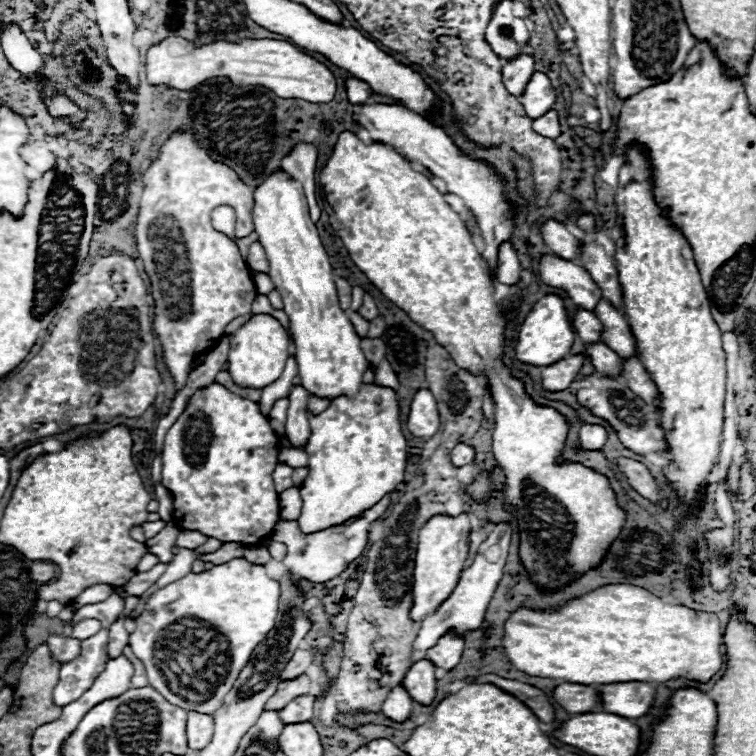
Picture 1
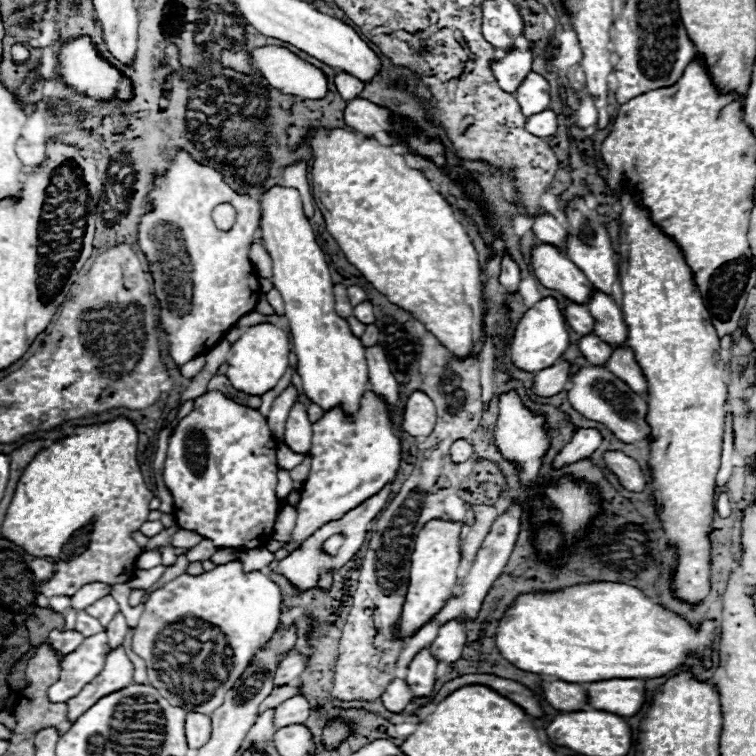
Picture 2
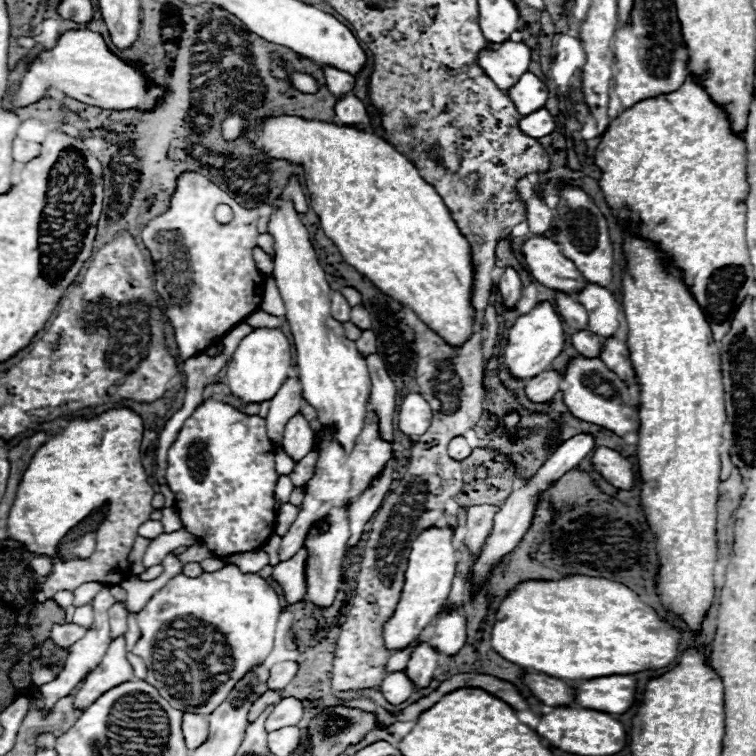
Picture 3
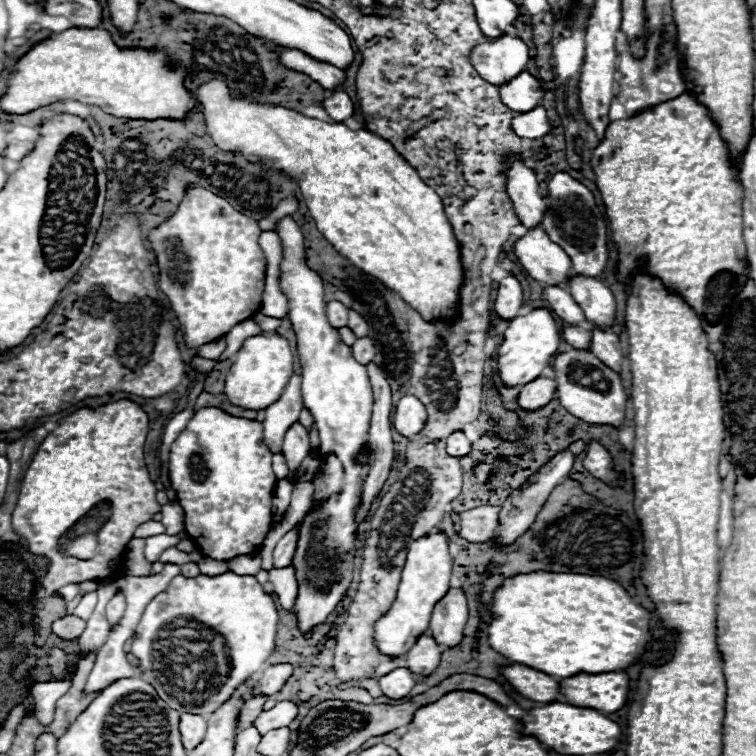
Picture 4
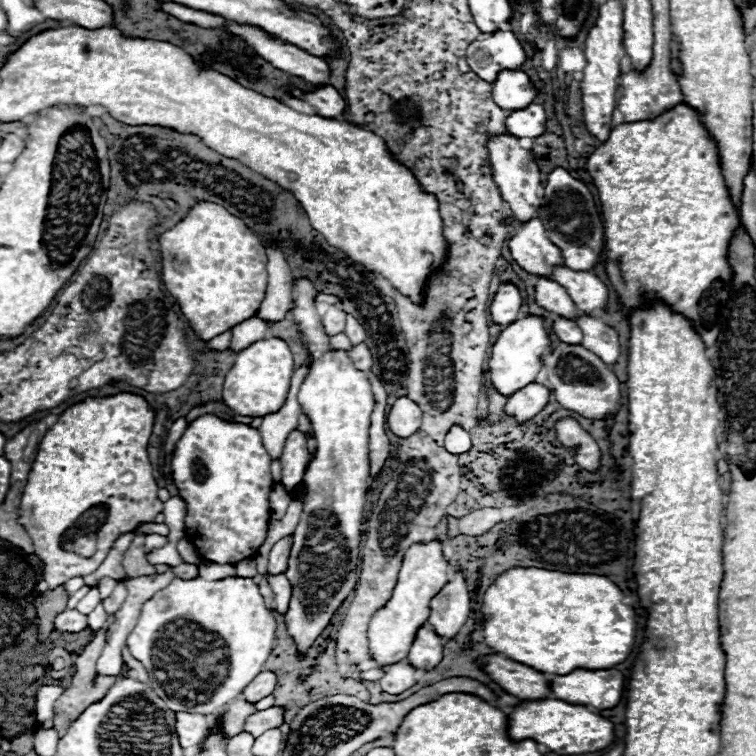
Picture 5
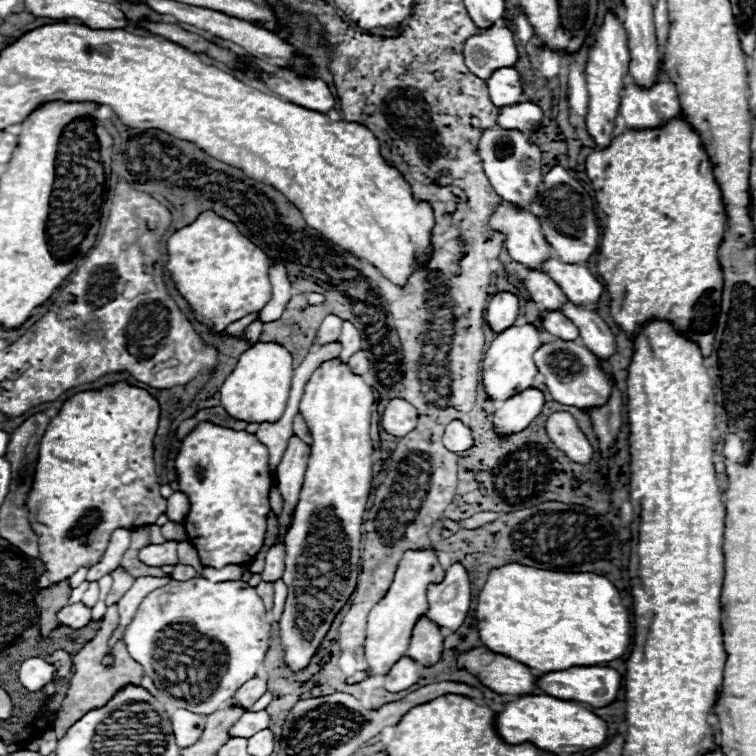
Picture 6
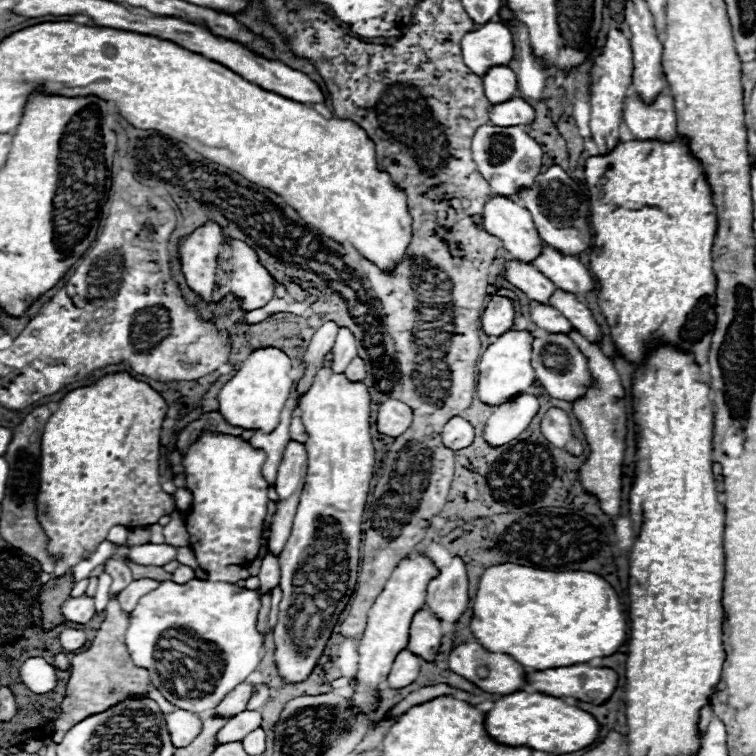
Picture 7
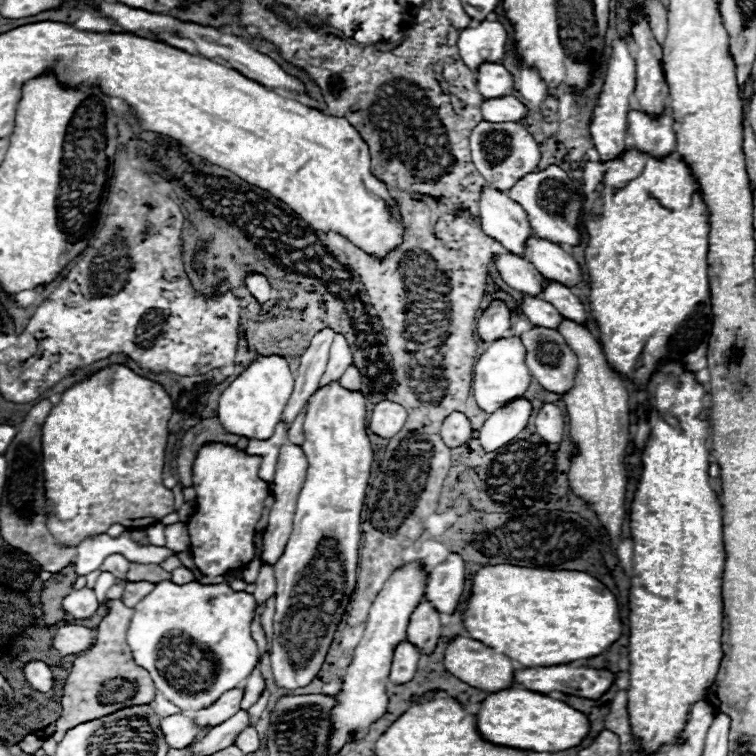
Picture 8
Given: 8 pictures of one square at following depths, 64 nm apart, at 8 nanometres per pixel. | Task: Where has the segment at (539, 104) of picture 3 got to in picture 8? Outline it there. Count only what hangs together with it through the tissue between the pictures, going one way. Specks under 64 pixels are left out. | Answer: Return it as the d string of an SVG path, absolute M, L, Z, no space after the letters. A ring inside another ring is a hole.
M496 62L482 64L480 70L476 72L476 80L484 98L502 98L514 86L512 74L502 64L496 64Z

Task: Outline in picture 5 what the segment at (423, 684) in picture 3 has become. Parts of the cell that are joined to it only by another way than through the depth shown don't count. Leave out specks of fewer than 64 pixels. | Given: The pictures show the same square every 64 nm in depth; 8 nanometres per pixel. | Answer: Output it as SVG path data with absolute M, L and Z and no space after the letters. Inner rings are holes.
M422 626L408 652L408 662L414 664L414 668L428 672L440 664L442 648L444 648L444 640L438 638L430 626Z

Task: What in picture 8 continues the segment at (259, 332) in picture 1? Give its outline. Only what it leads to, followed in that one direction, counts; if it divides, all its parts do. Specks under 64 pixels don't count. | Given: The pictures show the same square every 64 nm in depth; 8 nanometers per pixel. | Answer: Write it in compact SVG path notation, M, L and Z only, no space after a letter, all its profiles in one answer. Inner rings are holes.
M258 356L252 364L220 394L218 418L222 426L238 436L266 440L274 434L276 424L294 390L294 376L282 356Z

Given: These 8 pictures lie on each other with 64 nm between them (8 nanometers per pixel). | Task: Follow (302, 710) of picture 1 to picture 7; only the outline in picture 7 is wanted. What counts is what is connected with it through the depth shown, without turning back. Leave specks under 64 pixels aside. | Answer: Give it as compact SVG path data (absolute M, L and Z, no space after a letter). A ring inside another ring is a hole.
M244 710L236 714L220 732L218 732L218 744L228 744L230 740L242 740L242 736L250 734L252 730L260 728L262 714L258 710Z

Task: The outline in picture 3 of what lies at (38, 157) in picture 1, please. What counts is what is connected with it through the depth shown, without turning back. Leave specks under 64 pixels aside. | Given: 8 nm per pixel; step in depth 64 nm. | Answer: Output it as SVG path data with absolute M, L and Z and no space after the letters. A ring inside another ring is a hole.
M16 138L14 144L12 144L12 154L14 154L16 162L24 162L26 164L26 162L30 162L32 158L36 158L40 154L40 144Z

